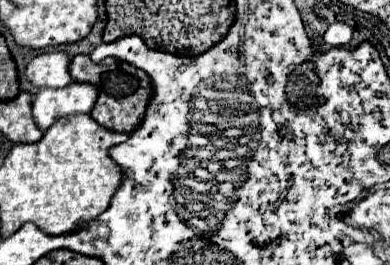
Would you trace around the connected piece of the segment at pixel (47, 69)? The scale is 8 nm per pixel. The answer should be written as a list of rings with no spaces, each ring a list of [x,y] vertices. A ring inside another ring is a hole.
[[[43,53],[37,55],[25,69],[25,77],[31,85],[43,87],[65,87],[73,79],[69,75],[69,55],[65,53]]]

